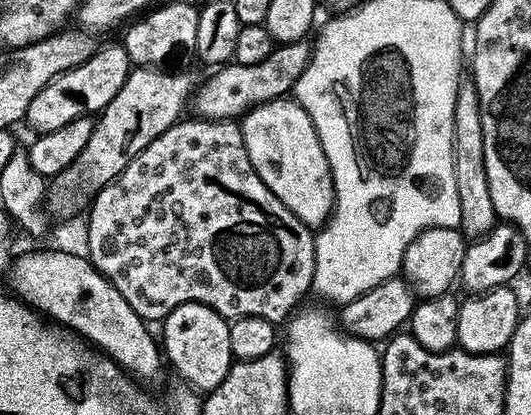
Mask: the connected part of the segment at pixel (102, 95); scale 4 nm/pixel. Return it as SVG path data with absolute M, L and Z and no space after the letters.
M99 45L98 51L84 60L84 64L58 74L32 99L25 121L30 122L32 129L38 130L34 132L49 136L64 128L64 124L72 124L72 120L97 115L110 103L112 96L124 88L124 80L128 80L131 69L130 54L122 45Z

